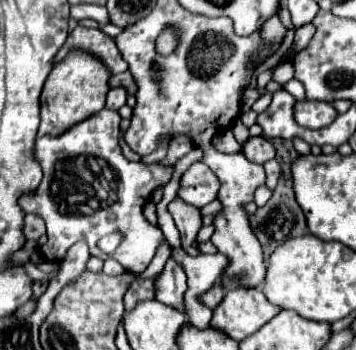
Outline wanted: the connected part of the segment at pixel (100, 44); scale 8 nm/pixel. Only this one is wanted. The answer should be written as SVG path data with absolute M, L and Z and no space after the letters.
M76 27L70 37L66 39L64 47L58 51L56 55L56 61L62 61L70 51L74 49L80 49L80 51L86 51L94 57L98 57L112 75L116 73L122 73L128 69L128 63L122 59L122 55L118 53L116 45L114 45L114 39L110 39L106 33L102 33L100 29L86 29L86 27Z

